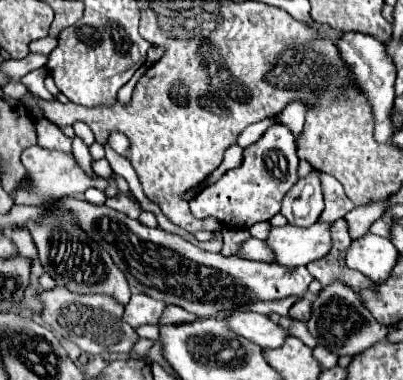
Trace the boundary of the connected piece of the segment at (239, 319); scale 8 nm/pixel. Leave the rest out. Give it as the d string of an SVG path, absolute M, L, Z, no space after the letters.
M236 312L226 322L236 334L242 334L244 338L262 348L278 348L290 336L282 326L278 326L268 316L262 314Z

